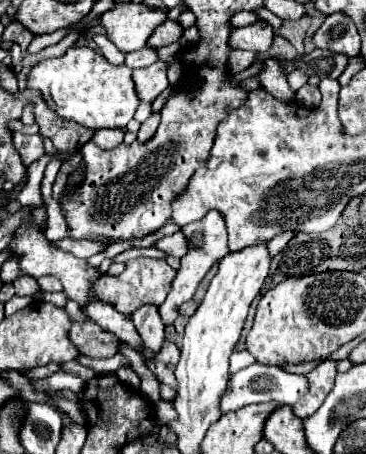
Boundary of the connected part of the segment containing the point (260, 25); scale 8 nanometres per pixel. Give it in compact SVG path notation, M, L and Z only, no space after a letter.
M255 21L247 27L237 27L231 31L229 45L233 49L249 49L249 51L267 51L273 41L273 27L267 21Z

